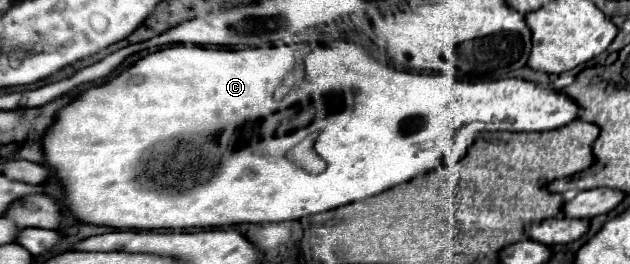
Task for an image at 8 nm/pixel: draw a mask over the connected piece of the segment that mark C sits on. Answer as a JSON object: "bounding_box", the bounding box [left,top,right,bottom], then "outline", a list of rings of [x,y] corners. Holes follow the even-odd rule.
{"bounding_box":[44,42,582,230],"outline":[[[330,42],[330,44],[290,44],[290,46],[266,46],[266,48],[246,48],[246,50],[214,50],[214,48],[200,48],[200,46],[172,46],[172,48],[164,48],[158,50],[154,54],[144,56],[142,60],[138,60],[134,66],[130,66],[128,70],[124,70],[122,74],[118,74],[116,78],[112,78],[110,82],[102,84],[102,86],[94,86],[90,90],[86,90],[84,94],[80,94],[74,102],[70,102],[64,110],[60,110],[56,122],[48,128],[46,136],[44,136],[44,154],[46,154],[46,162],[48,166],[52,166],[64,186],[66,192],[66,206],[68,210],[82,222],[88,224],[98,224],[98,226],[112,226],[112,228],[136,228],[136,230],[186,230],[186,228],[214,228],[214,226],[230,226],[230,224],[240,224],[240,222],[284,222],[284,220],[300,220],[302,216],[312,216],[318,212],[326,212],[356,200],[364,200],[370,196],[376,196],[388,188],[400,186],[408,180],[414,180],[416,176],[428,174],[430,170],[438,168],[438,164],[444,164],[448,154],[456,148],[456,132],[460,128],[466,130],[468,140],[474,142],[474,136],[478,132],[496,132],[496,130],[556,130],[562,128],[566,124],[570,124],[572,120],[578,120],[582,114],[582,108],[570,100],[570,96],[566,96],[558,86],[550,84],[536,84],[536,82],[528,82],[522,78],[504,78],[504,80],[492,80],[492,82],[458,82],[458,80],[448,80],[440,74],[432,74],[432,76],[424,76],[424,74],[410,74],[410,72],[400,72],[394,70],[392,66],[380,62],[378,58],[374,58],[366,48],[354,44],[354,42]],[[292,74],[302,74],[300,80],[292,82],[292,86],[288,88],[288,92],[276,100],[276,90],[286,82],[288,76]],[[330,92],[340,92],[344,96],[344,110],[342,112],[332,112],[332,116],[324,116],[322,120],[310,120],[308,124],[302,124],[298,128],[290,128],[286,134],[280,136],[272,136],[272,138],[254,138],[250,136],[252,126],[260,124],[266,116],[276,114],[280,110],[288,110],[290,104],[302,104],[308,102],[314,96],[324,96]],[[234,128],[234,130],[242,130],[242,134],[246,136],[246,142],[240,146],[228,146],[228,150],[222,152],[222,158],[218,162],[218,166],[214,168],[212,176],[202,182],[192,186],[190,190],[180,190],[180,192],[158,192],[156,188],[150,188],[148,182],[150,178],[146,176],[146,160],[152,152],[154,146],[158,146],[158,142],[168,142],[168,140],[176,140],[176,142],[186,142],[192,134],[198,134],[206,140],[218,142],[222,132]],[[314,134],[314,152],[326,162],[326,170],[322,174],[306,174],[304,170],[296,170],[296,166],[290,164],[290,160],[286,160],[286,152],[302,142],[304,138]]]}

